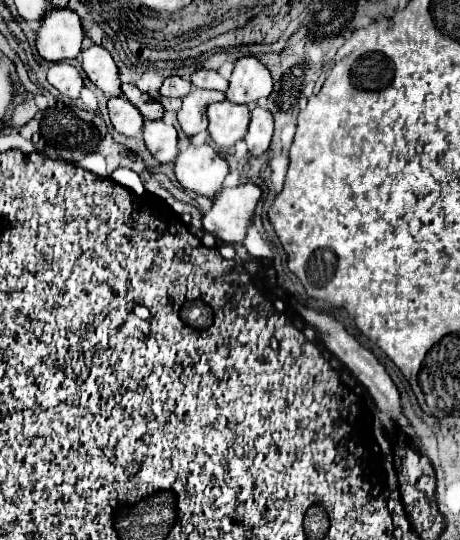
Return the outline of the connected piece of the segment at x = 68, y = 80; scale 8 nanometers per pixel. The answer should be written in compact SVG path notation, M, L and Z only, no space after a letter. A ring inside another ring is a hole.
M55 62L47 70L47 82L69 98L79 98L79 92L83 88L81 74L69 62Z

